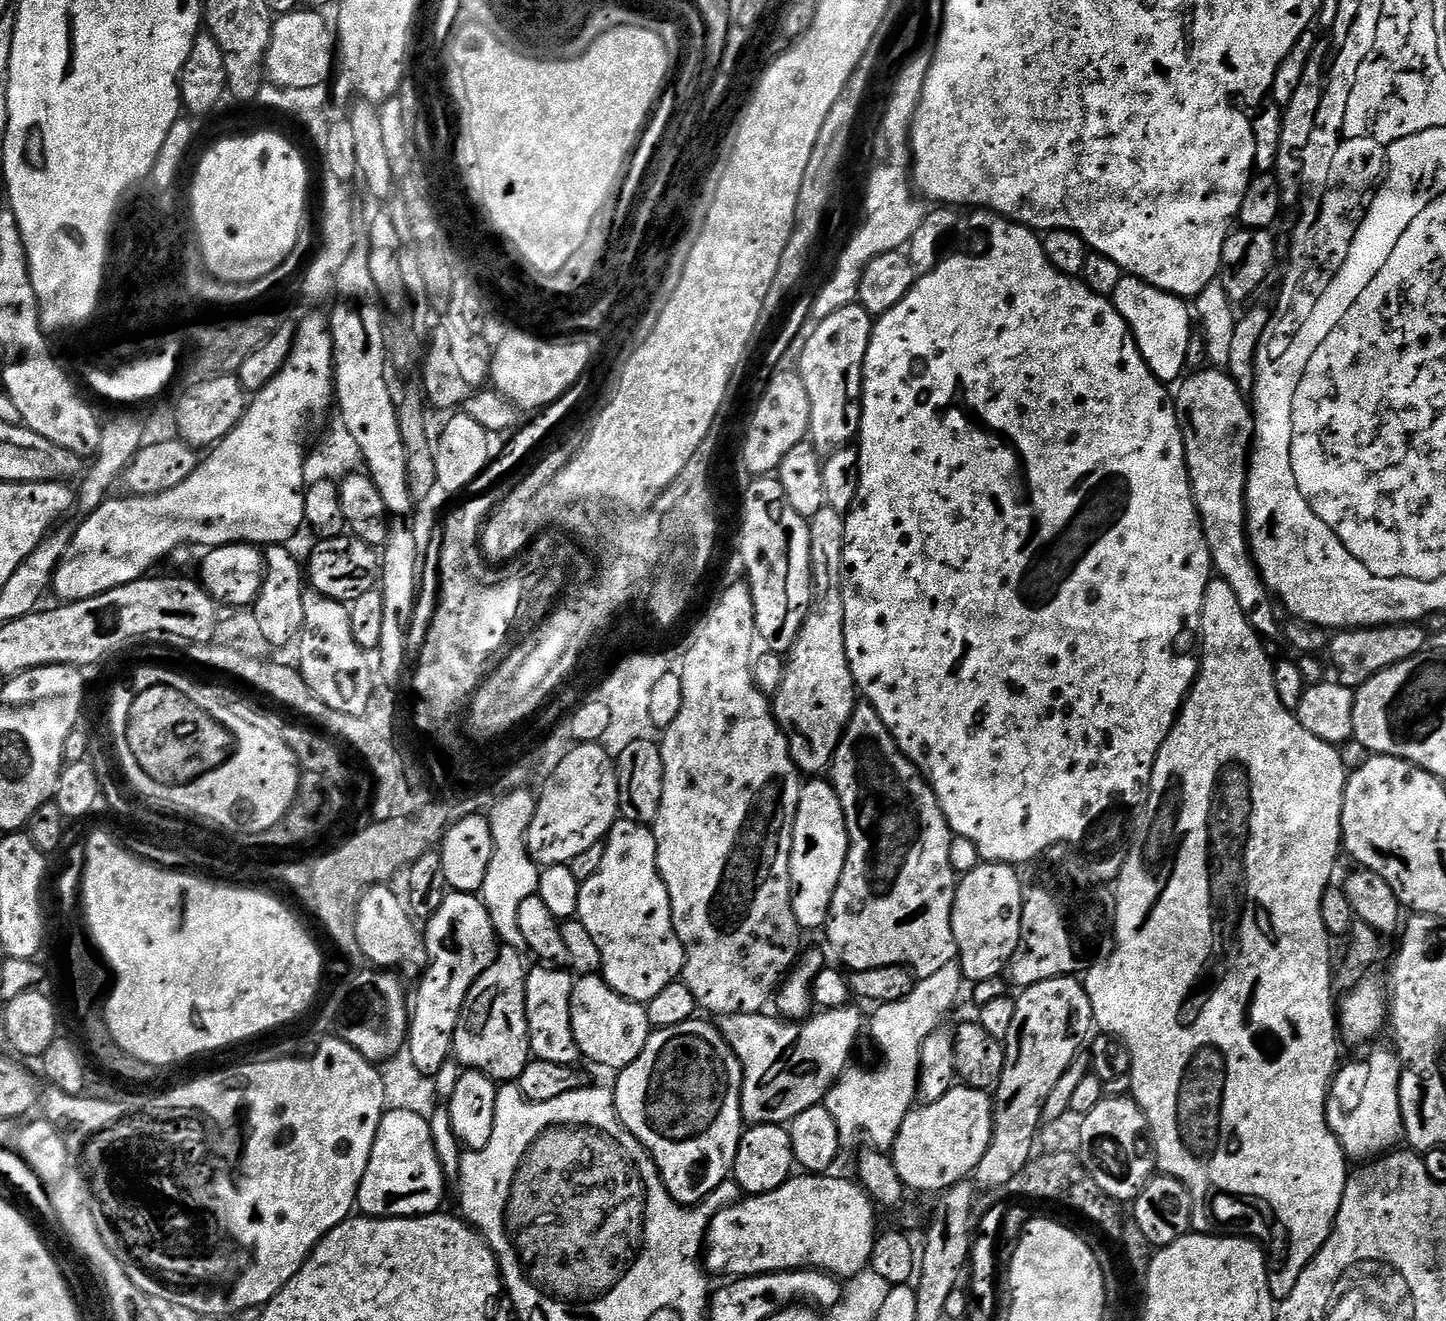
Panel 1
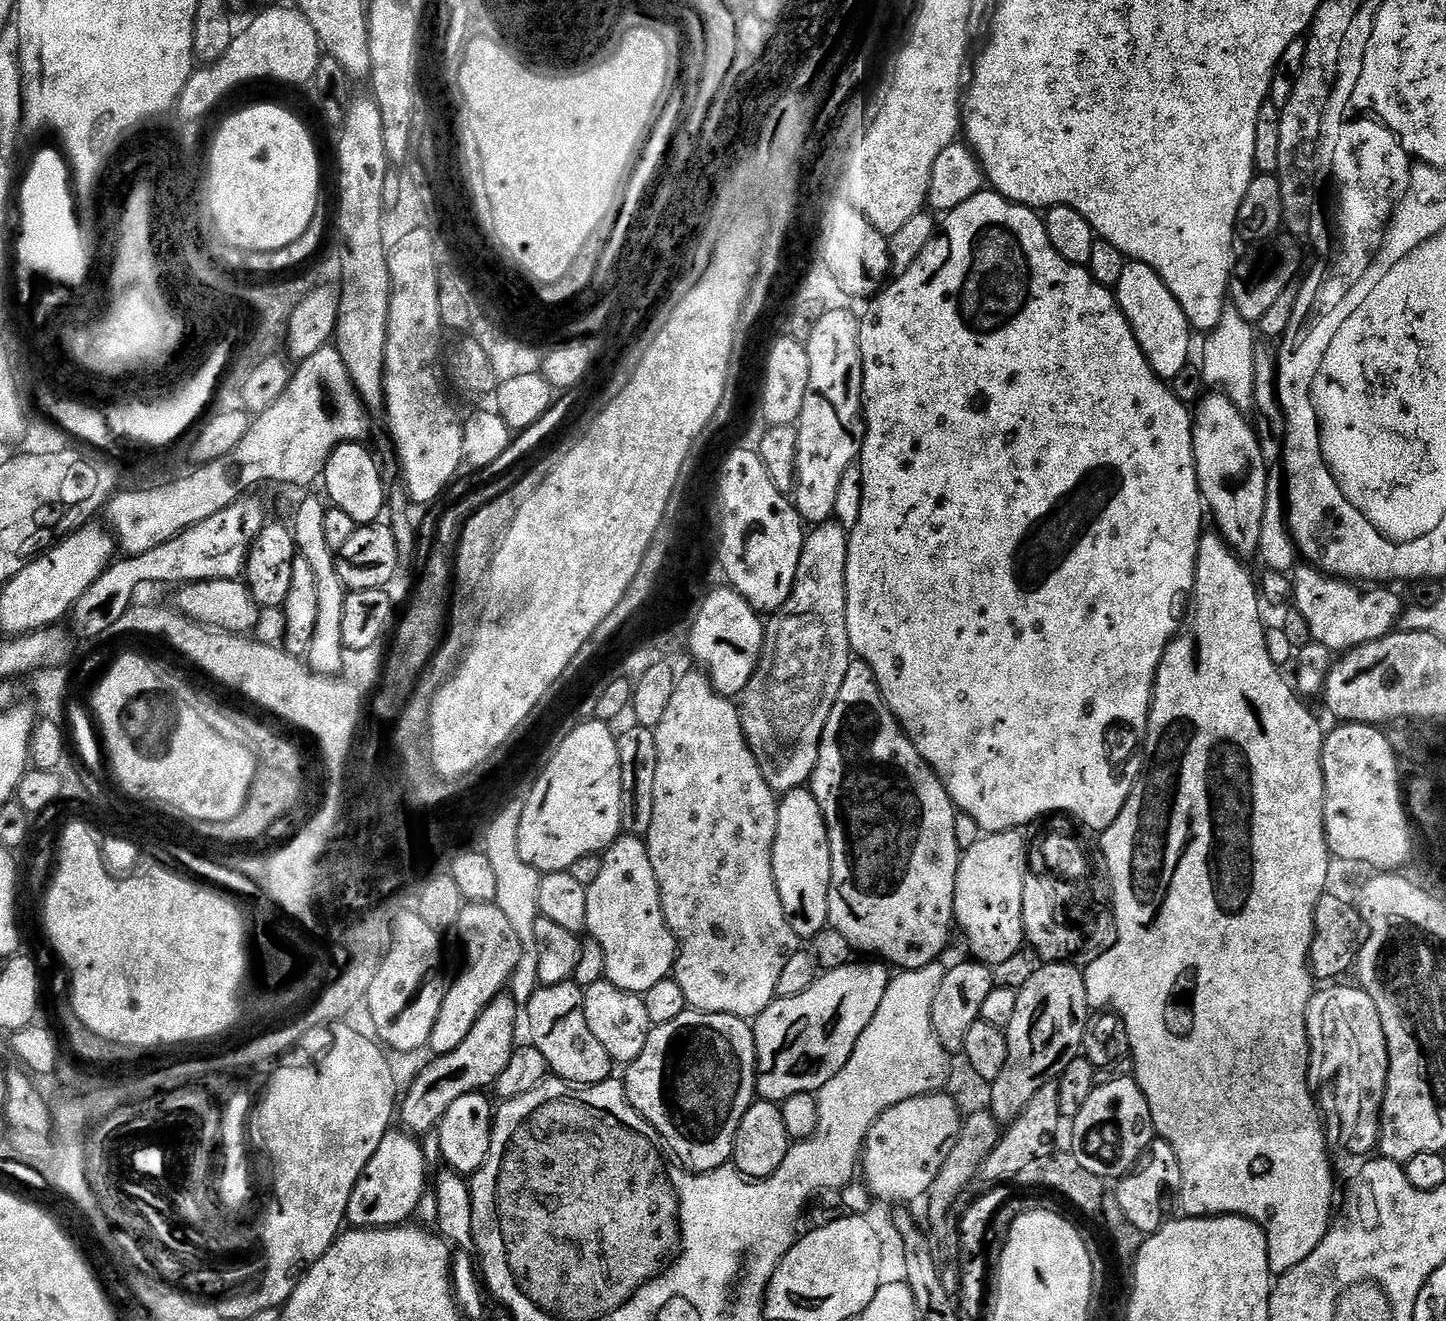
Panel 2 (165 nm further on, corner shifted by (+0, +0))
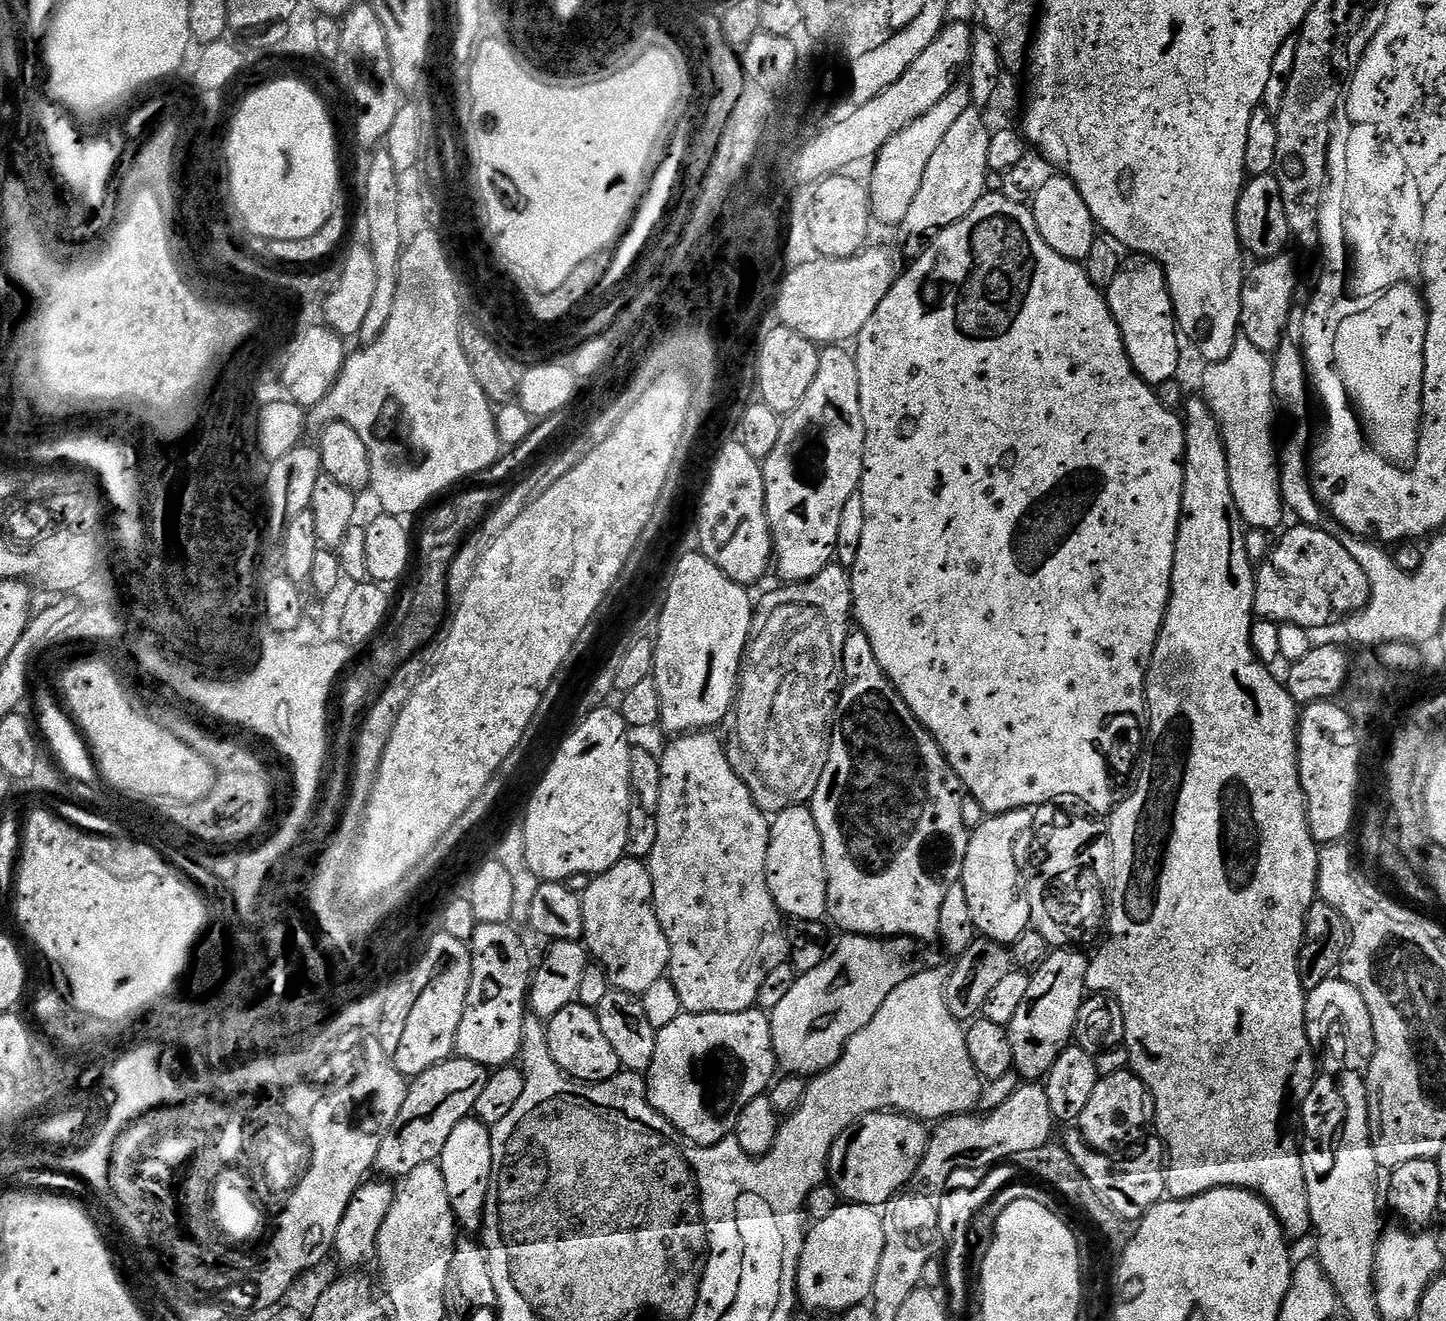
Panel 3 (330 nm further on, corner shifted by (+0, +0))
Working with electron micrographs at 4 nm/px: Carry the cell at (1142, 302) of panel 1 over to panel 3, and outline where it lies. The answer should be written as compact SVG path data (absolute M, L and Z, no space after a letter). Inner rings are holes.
M1132 254L1121 263L1118 274L1114 274L1114 282L1106 290L1106 299L1118 326L1122 330L1124 345L1128 351L1134 370L1144 381L1153 386L1164 386L1176 376L1180 368L1180 340L1176 322L1176 308L1172 304L1172 295L1168 289L1168 275L1164 273L1164 265L1143 254Z

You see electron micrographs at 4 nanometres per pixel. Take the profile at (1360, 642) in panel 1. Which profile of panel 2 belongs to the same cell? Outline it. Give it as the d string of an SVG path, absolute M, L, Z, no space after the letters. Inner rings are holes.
M1300 566L1295 569L1294 577L1296 581L1291 581L1291 599L1296 599L1296 608L1300 611L1300 616L1304 619L1304 624L1308 627L1308 632L1313 641L1329 648L1334 654L1343 654L1358 646L1366 646L1366 642L1378 642L1384 636L1389 636L1399 625L1402 615L1400 608L1400 596L1396 592L1391 592L1388 586L1361 586L1356 582L1347 580L1337 580L1330 578L1318 568L1311 566Z

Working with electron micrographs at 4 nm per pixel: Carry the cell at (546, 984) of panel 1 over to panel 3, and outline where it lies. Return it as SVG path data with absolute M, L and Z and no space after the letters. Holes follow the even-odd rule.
M579 1002L571 1004L558 1010L558 1014L547 1021L546 1027L550 1054L567 1076L585 1080L587 1084L601 1084L622 1071L618 1054L614 1054L614 1046L610 1046L609 1039L602 1032L602 1022L593 1009Z

